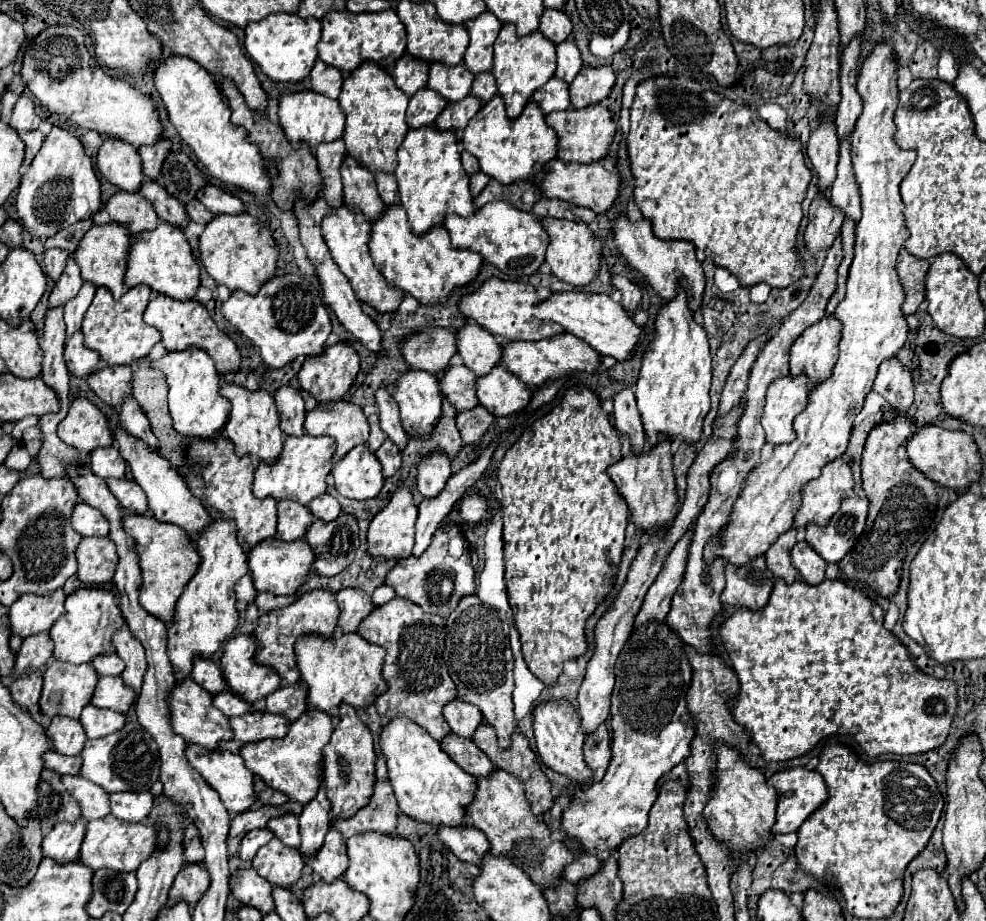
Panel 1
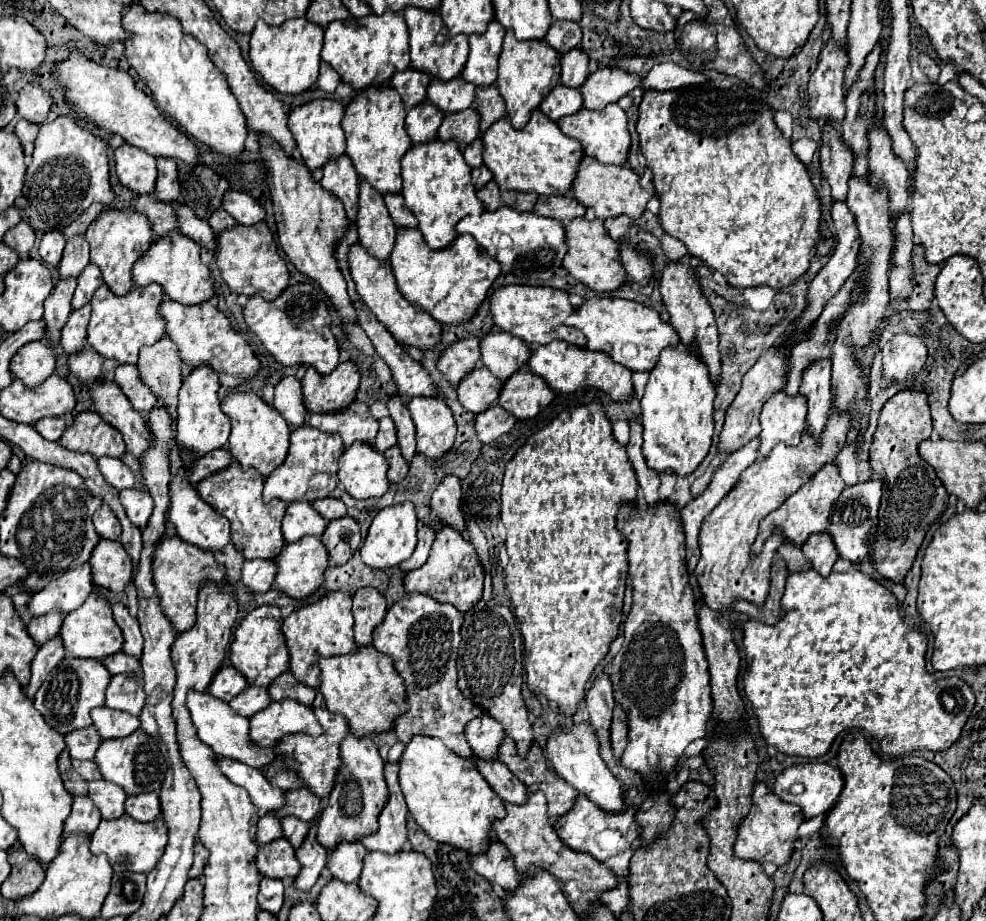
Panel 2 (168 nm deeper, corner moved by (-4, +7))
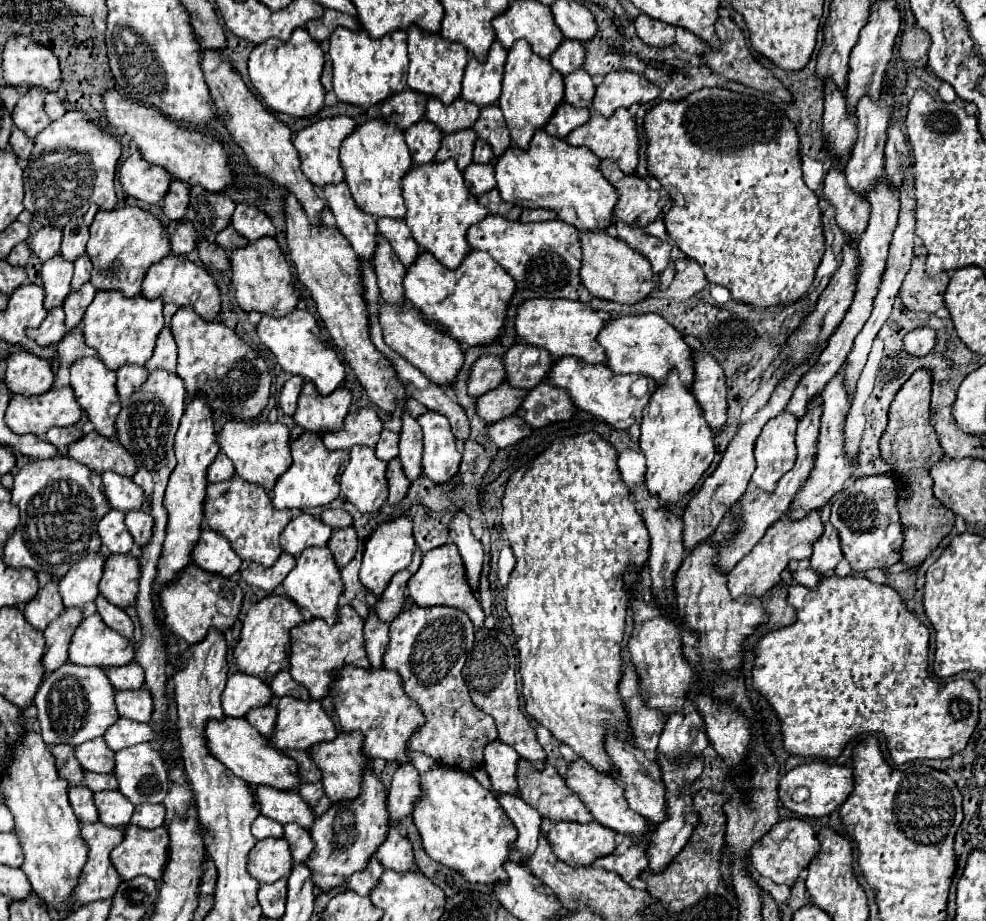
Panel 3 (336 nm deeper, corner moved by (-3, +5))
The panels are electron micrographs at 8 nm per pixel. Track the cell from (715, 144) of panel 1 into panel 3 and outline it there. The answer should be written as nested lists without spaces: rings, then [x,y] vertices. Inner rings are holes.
[[[702,88],[698,92],[692,92],[688,98],[670,102],[670,100],[660,100],[656,106],[652,106],[646,112],[644,118],[644,132],[648,138],[648,148],[646,148],[646,158],[648,158],[648,172],[654,176],[662,188],[668,192],[672,206],[664,214],[664,224],[668,230],[670,240],[690,258],[694,258],[708,282],[712,284],[722,284],[732,292],[732,298],[738,302],[746,302],[752,306],[768,308],[778,302],[796,302],[800,296],[808,292],[808,288],[814,282],[814,270],[820,264],[824,256],[824,236],[822,236],[822,220],[820,220],[820,206],[816,194],[804,184],[802,180],[802,170],[800,170],[800,154],[798,154],[798,134],[792,128],[794,124],[784,116],[784,112],[770,100],[758,98],[758,96],[748,96],[748,94],[738,94],[726,88]]]

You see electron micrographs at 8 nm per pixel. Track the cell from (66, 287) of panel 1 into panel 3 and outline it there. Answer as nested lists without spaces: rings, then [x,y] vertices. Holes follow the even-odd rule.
[[[74,218],[64,226],[64,238],[62,238],[62,250],[60,254],[64,260],[74,262],[78,256],[84,254],[88,242],[88,226],[82,218]]]

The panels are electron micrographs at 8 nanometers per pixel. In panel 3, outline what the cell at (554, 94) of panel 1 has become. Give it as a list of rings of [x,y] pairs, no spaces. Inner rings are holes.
[[[560,104],[556,108],[556,112],[552,114],[552,118],[546,122],[544,130],[552,136],[560,136],[566,138],[568,132],[572,132],[574,128],[586,124],[590,118],[590,110],[586,108],[572,108],[572,104]]]

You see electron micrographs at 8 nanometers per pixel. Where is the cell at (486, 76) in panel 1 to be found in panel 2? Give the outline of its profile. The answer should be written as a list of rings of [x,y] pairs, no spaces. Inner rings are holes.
[[[495,86],[477,88],[477,98],[473,102],[473,108],[479,112],[481,132],[485,132],[489,126],[493,126],[497,120],[505,116],[505,102]]]

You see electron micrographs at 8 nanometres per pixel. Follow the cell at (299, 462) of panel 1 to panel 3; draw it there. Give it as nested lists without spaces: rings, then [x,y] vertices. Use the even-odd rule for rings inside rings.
[[[302,432],[298,438],[290,442],[290,452],[292,452],[292,466],[276,480],[270,492],[274,508],[304,510],[304,508],[324,506],[334,498],[338,498],[338,492],[340,492],[338,474],[340,474],[340,468],[344,468],[348,462],[346,450],[328,450],[324,448],[320,434]]]

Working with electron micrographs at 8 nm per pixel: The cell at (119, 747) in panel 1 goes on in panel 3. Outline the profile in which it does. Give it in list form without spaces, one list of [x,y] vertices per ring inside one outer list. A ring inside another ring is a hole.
[[[152,742],[136,744],[132,748],[124,748],[116,752],[116,768],[114,768],[118,790],[130,798],[132,804],[152,802],[158,804],[168,794],[168,766],[162,760],[162,754],[152,746]]]

